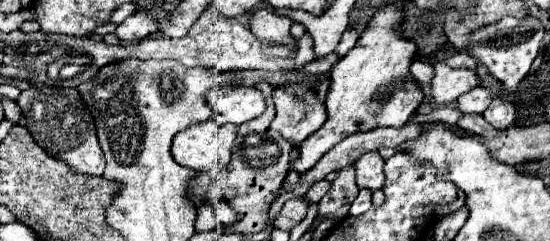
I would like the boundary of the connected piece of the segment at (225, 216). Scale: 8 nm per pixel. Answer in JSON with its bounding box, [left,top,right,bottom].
[216,201,236,225]

